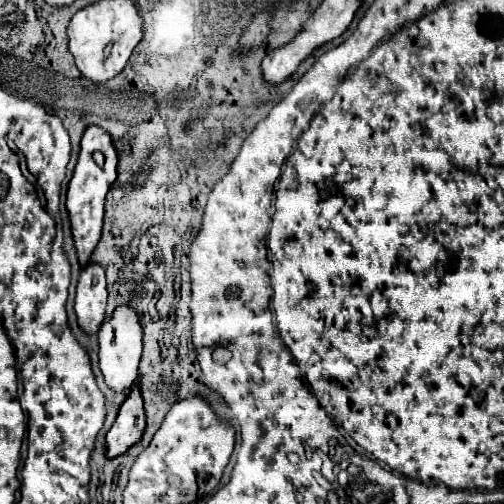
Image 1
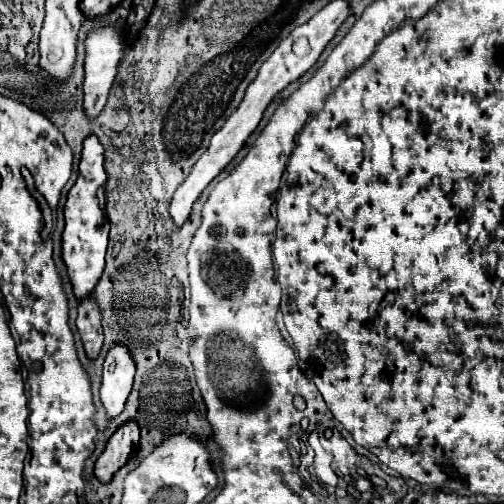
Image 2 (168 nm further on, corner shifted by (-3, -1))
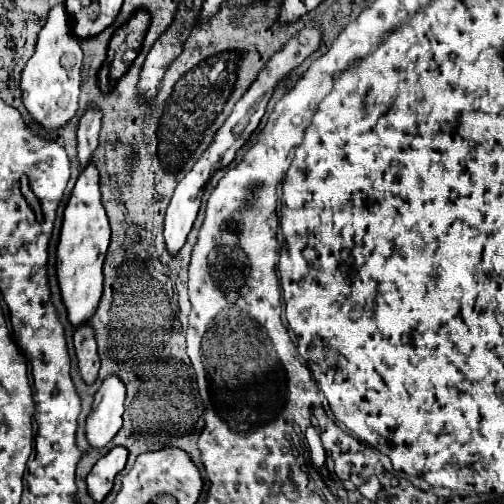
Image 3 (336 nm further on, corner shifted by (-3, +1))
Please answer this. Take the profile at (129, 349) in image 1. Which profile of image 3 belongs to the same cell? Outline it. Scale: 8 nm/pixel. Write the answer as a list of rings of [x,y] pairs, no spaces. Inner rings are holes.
[[[109,374],[95,394],[93,410],[87,416],[87,440],[91,446],[105,446],[123,426],[125,384],[117,374]]]

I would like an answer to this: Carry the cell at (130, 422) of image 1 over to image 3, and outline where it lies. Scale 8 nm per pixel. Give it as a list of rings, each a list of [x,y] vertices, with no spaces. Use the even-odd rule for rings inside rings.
[[[113,446],[89,472],[87,488],[93,500],[101,502],[113,488],[115,476],[125,468],[129,450],[125,446]]]

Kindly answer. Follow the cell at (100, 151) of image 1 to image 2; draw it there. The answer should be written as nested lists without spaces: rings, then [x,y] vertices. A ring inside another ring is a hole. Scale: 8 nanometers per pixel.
[[[93,134],[87,136],[83,142],[79,178],[67,194],[65,230],[63,230],[63,262],[67,266],[69,282],[73,286],[73,294],[77,296],[77,300],[87,298],[95,290],[97,280],[101,278],[101,272],[105,266],[105,250],[107,250],[107,240],[109,240],[109,220],[107,220],[107,216],[101,210],[99,200],[97,200],[97,190],[107,180],[103,162],[105,162],[103,146],[99,144],[97,136],[93,136]]]

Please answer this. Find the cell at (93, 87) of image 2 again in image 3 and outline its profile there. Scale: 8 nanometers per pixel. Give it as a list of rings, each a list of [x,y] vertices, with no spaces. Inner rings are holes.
[[[89,106],[85,114],[79,120],[77,128],[77,152],[79,152],[79,162],[81,166],[87,166],[91,162],[93,150],[97,148],[97,138],[99,138],[99,128],[101,128],[101,110],[97,106]]]

